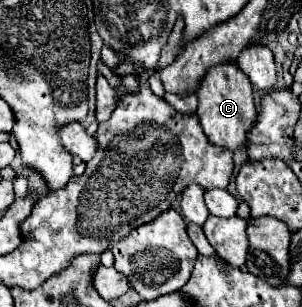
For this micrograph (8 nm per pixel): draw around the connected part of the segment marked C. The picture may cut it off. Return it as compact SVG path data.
M218 64L210 68L206 78L202 80L198 92L198 108L196 116L204 128L208 140L216 146L228 148L232 152L246 148L246 134L256 124L256 106L252 96L252 84L248 76L236 64Z

